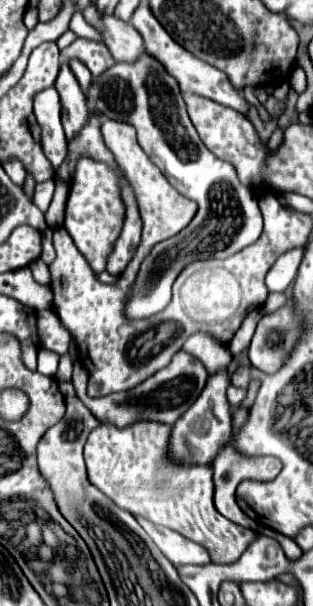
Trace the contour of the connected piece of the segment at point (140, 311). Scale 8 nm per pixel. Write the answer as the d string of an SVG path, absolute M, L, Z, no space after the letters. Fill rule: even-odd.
M142 54L138 62L134 64L114 64L110 70L106 70L104 74L96 76L92 86L88 90L84 90L88 98L94 100L96 108L100 112L104 112L104 116L110 116L114 120L122 120L122 122L130 122L136 132L138 132L138 142L140 146L150 154L152 162L162 170L162 174L168 178L168 182L186 198L192 198L194 202L198 202L198 214L194 216L194 220L176 236L156 244L150 254L144 258L144 262L140 264L140 270L136 274L136 280L130 286L126 304L124 304L124 316L128 320L138 320L138 318L150 318L154 314L158 314L160 310L164 310L170 304L170 296L172 296L172 284L178 278L178 274L194 260L208 260L208 258L228 258L236 252L240 252L242 248L254 244L262 233L262 214L258 206L258 201L252 192L242 186L238 182L236 176L230 176L226 180L226 176L222 176L222 172L236 172L232 164L218 160L214 154L208 152L208 148L202 144L198 132L194 130L180 88L176 84L176 80L164 70L164 66L160 66L160 62L156 62L154 58L150 58L148 54Z

